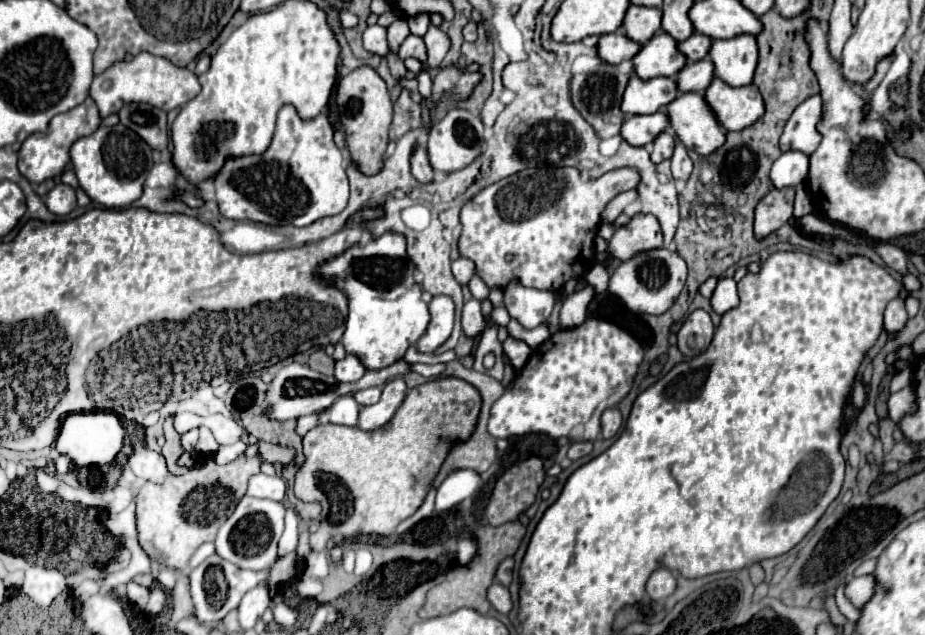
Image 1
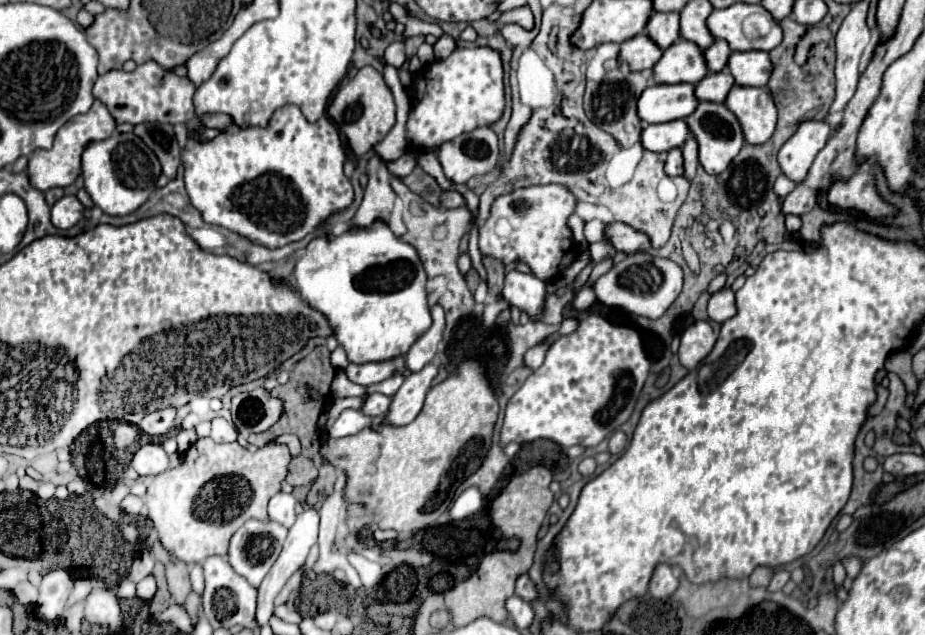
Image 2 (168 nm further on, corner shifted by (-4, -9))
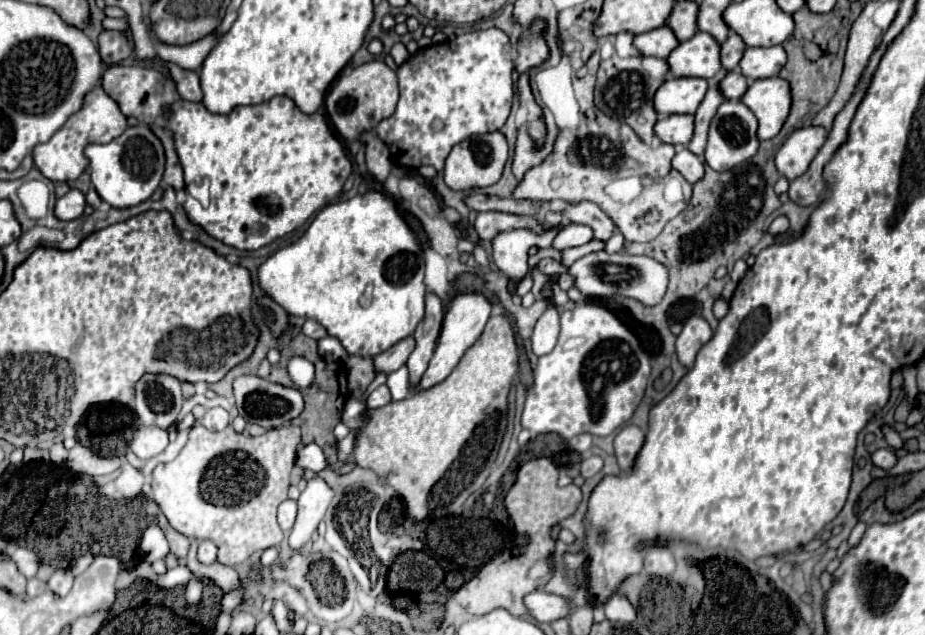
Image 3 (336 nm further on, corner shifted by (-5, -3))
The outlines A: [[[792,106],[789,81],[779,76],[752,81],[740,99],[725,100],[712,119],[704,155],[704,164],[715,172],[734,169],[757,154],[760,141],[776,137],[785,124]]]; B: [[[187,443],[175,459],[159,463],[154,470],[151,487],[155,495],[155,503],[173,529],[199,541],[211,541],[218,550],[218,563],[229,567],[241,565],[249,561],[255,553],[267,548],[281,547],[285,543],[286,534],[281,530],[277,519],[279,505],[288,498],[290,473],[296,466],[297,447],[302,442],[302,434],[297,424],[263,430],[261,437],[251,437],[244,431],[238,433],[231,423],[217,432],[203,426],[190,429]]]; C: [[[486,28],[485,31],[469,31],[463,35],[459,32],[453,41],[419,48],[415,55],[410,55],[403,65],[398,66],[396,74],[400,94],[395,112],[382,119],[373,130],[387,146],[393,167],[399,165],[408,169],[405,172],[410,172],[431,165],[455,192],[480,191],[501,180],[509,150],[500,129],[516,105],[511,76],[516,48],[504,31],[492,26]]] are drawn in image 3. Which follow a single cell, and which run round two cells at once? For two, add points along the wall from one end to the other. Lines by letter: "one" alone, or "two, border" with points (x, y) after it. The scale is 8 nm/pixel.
A: two, border (741, 100), (754, 114), (757, 122), (756, 135), (760, 140)
B: one
C: two, border (499, 131), (474, 134), (458, 142), (446, 156), (441, 172)

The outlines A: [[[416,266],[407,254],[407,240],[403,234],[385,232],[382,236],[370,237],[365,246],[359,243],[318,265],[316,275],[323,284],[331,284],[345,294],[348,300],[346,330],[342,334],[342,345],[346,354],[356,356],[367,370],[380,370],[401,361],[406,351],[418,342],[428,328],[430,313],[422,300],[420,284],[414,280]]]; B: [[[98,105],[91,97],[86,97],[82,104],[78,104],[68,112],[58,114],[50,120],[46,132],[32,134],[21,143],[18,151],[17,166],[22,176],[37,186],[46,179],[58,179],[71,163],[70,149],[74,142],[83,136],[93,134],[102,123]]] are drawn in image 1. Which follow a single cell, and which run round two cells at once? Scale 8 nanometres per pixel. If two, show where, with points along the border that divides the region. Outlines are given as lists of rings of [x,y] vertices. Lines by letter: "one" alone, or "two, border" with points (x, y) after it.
A: one
B: one

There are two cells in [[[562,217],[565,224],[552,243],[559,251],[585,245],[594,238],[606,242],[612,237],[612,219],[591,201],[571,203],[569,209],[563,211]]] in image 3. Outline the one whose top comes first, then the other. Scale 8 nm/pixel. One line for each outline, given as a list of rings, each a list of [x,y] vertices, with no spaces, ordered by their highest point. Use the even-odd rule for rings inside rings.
[[[591,201],[571,203],[569,209],[563,211],[562,217],[565,223],[585,225],[587,228],[591,228],[595,239],[606,242],[612,237],[614,230],[612,219]]]
[[[565,223],[553,240],[552,246],[559,251],[563,251],[563,249],[585,245],[591,239],[594,239],[591,228],[587,228],[585,225]]]

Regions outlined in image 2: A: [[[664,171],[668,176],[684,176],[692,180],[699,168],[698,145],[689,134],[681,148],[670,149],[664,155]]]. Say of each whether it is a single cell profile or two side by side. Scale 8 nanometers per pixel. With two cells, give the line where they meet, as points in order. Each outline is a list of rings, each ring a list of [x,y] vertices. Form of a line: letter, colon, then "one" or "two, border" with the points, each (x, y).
A: two, border (681, 148), (682, 162), (683, 175)

